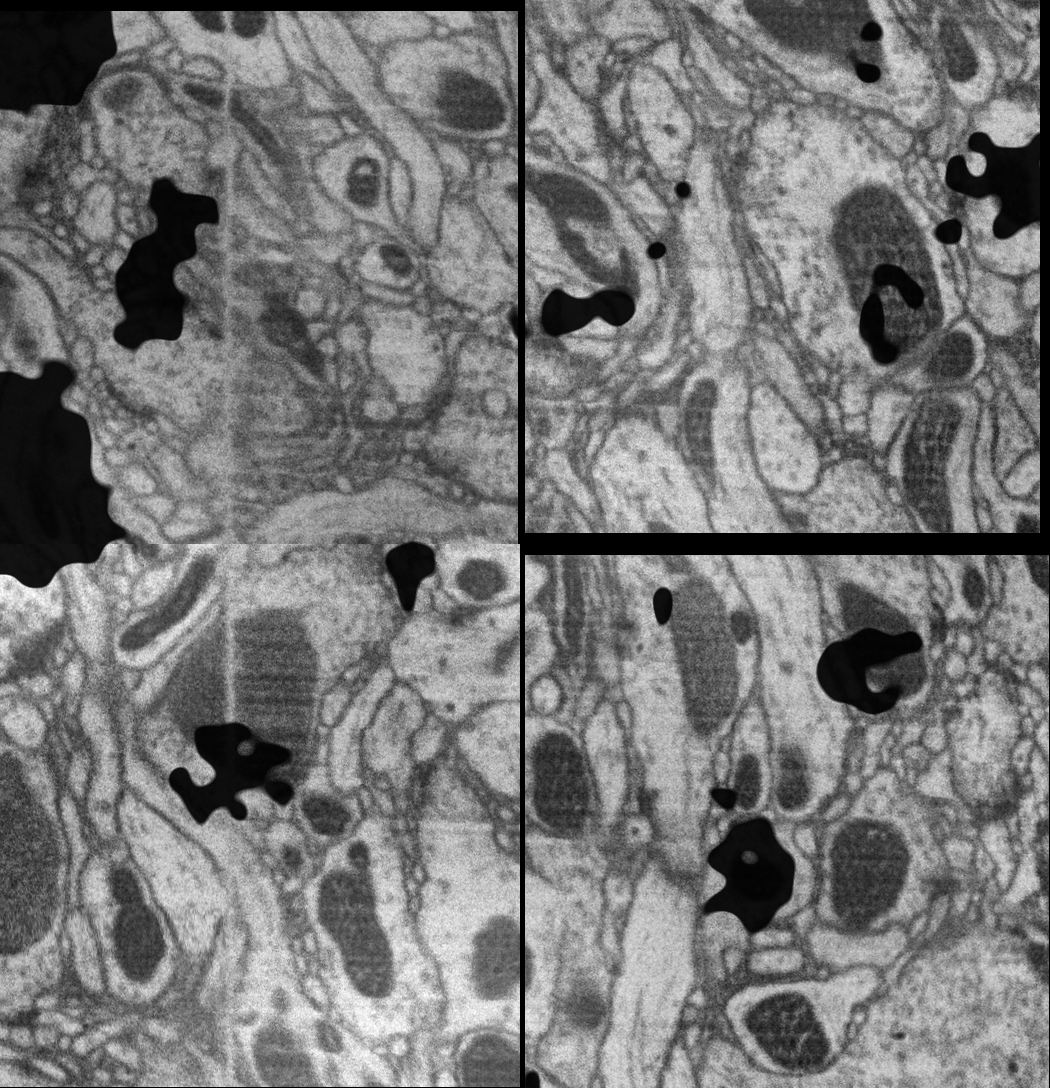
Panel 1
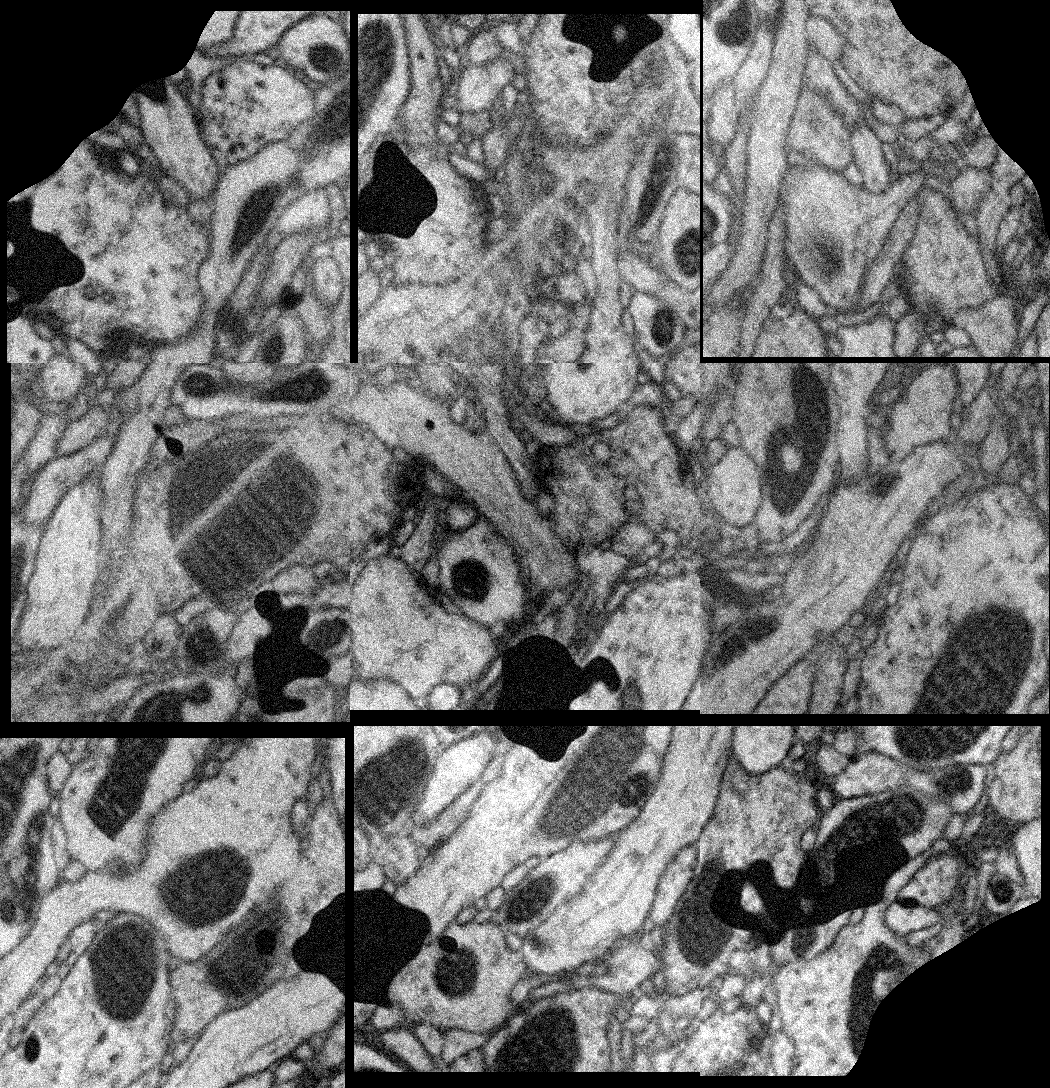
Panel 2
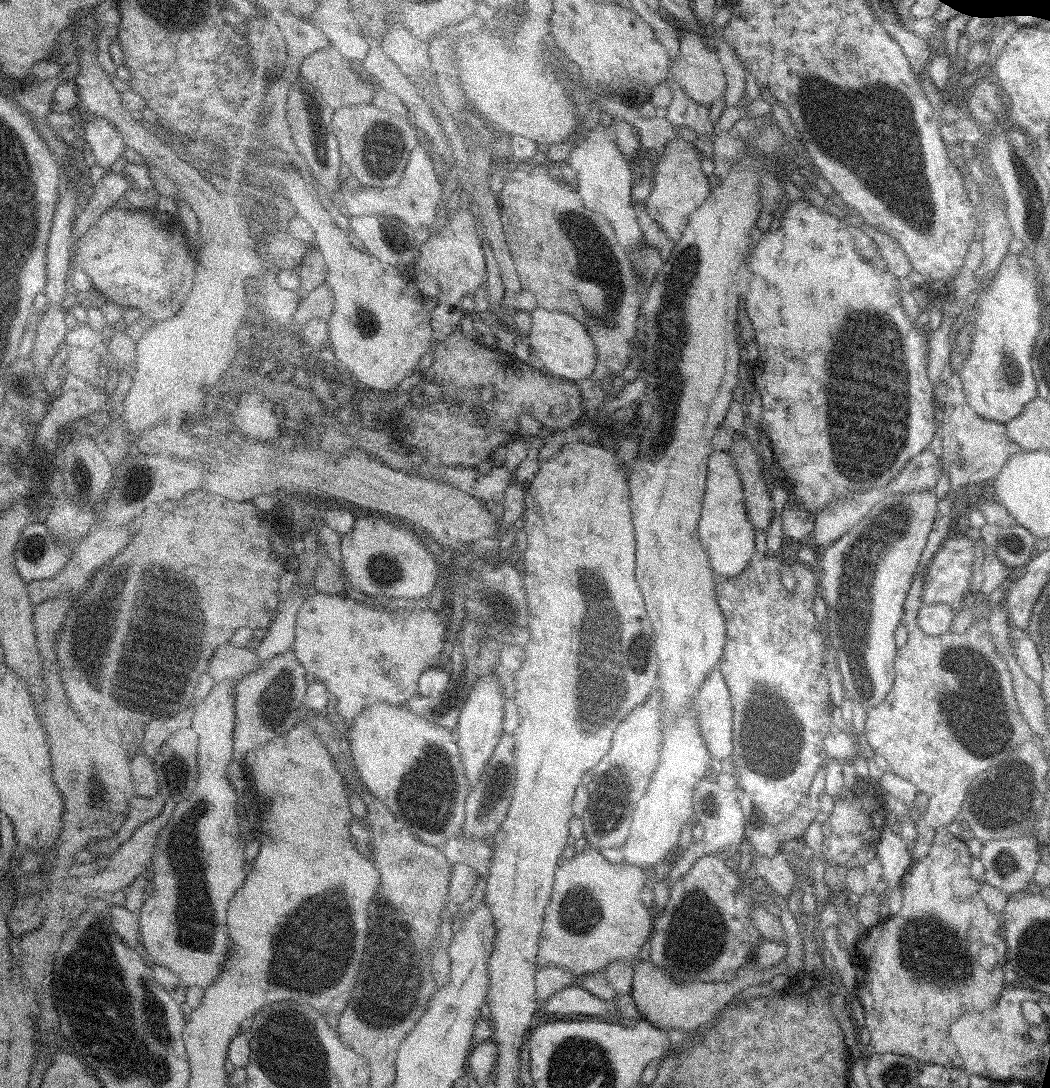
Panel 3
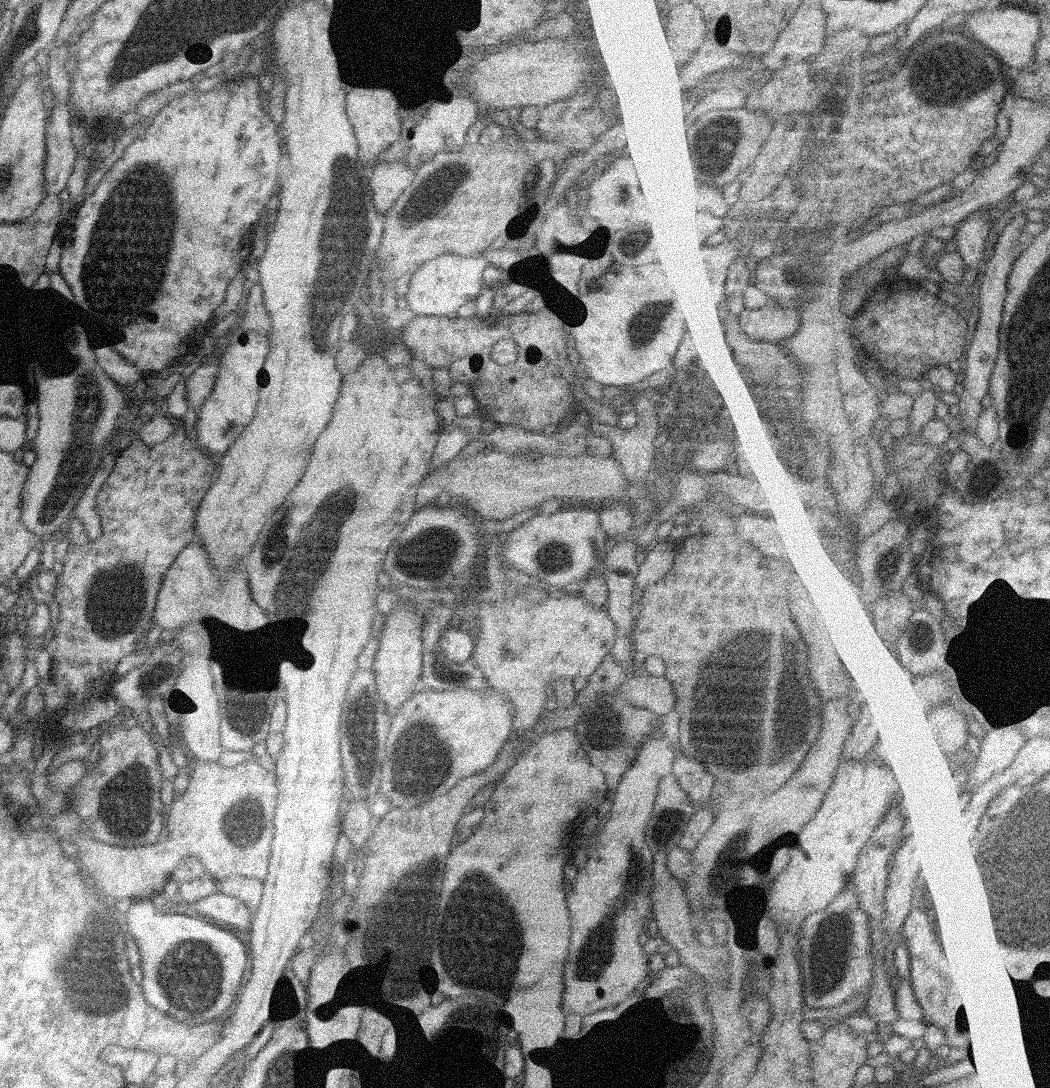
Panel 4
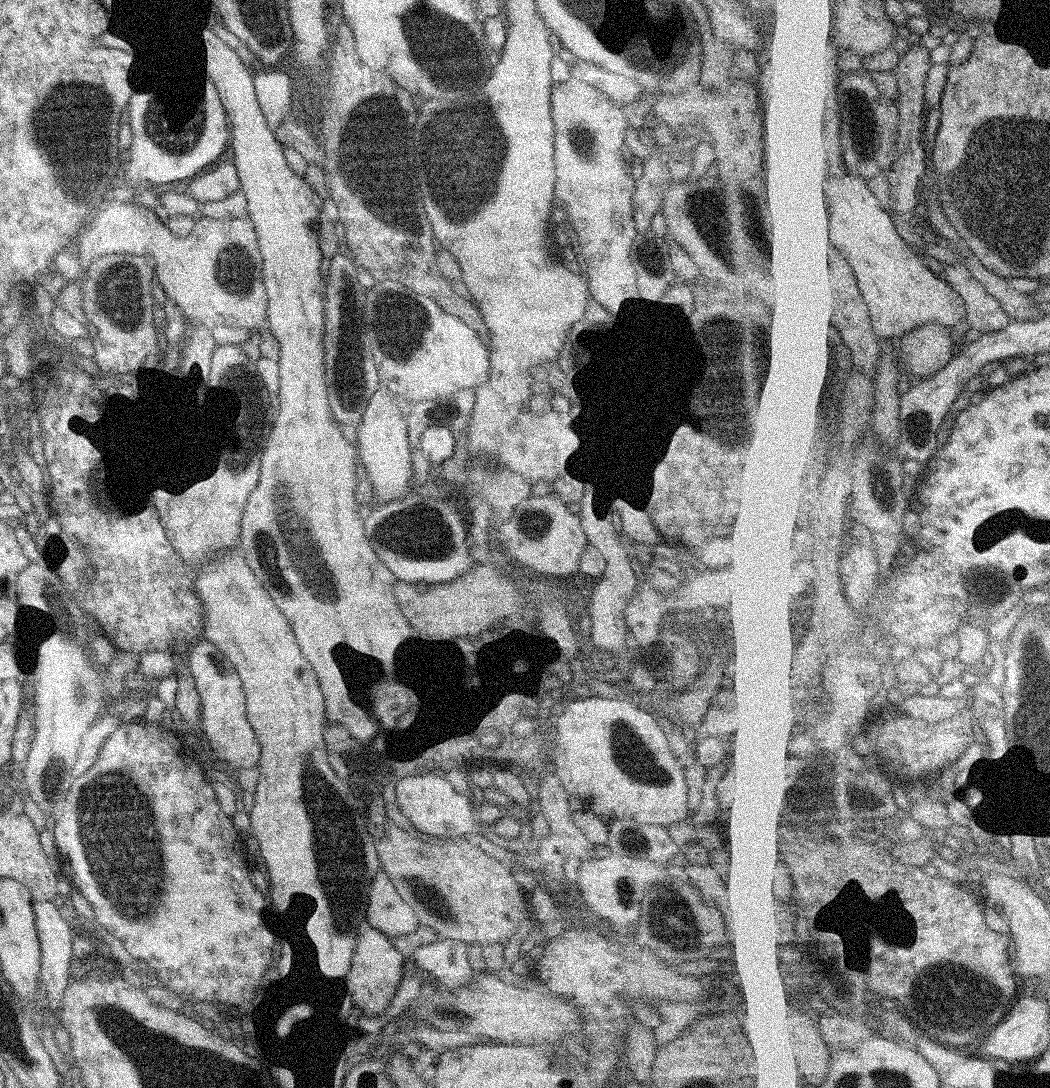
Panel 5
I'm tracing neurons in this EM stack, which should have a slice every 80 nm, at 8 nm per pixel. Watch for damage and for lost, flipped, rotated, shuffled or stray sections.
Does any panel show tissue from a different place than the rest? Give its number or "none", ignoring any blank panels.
none

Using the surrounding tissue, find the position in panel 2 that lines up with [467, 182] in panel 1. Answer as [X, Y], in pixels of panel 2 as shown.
[765, 301]

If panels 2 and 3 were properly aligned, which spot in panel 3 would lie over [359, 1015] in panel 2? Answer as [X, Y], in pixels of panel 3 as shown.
[523, 999]

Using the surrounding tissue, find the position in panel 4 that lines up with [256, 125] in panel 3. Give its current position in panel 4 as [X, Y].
[838, 163]

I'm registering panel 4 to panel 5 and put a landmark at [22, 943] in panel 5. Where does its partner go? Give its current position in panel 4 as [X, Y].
[24, 157]

